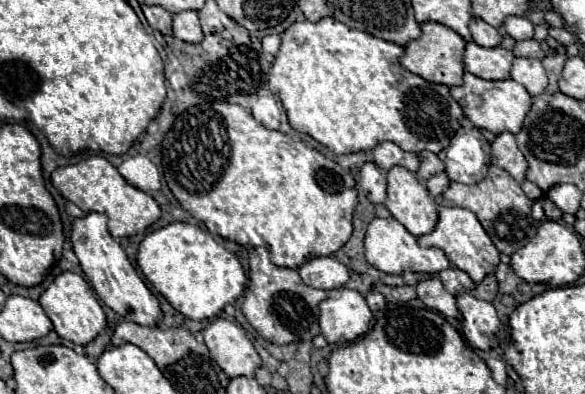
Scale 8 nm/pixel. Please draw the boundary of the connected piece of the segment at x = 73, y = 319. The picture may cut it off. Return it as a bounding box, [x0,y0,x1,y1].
[39,272,107,344]

